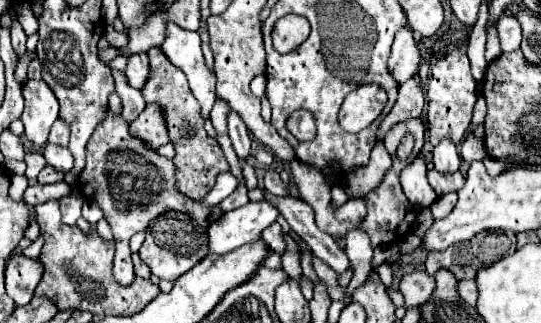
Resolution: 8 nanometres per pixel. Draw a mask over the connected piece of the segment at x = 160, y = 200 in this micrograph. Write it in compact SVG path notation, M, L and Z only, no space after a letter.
M106 112L104 122L96 128L92 134L88 146L86 146L86 168L80 172L80 190L88 196L88 190L92 192L92 198L100 204L104 210L104 218L112 226L114 242L116 242L116 256L114 256L114 268L112 274L116 276L116 282L122 286L128 286L134 282L134 270L132 270L132 258L130 258L130 246L128 240L132 234L144 230L150 220L156 216L178 210L186 212L196 220L200 226L208 226L208 214L212 208L202 206L188 196L180 194L176 190L176 166L172 160L158 156L158 152L150 150L144 142L130 136L128 124L122 116L112 116Z

